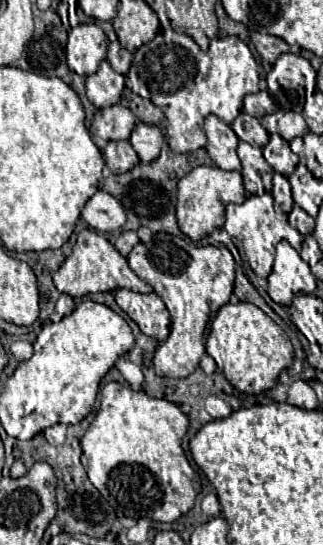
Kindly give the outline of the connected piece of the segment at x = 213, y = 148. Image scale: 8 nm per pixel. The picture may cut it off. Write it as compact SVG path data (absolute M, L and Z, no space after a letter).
M209 115L205 119L205 133L207 133L207 153L213 159L213 163L221 169L241 171L241 161L237 157L237 143L239 137L231 129L231 125L219 121L215 115Z

